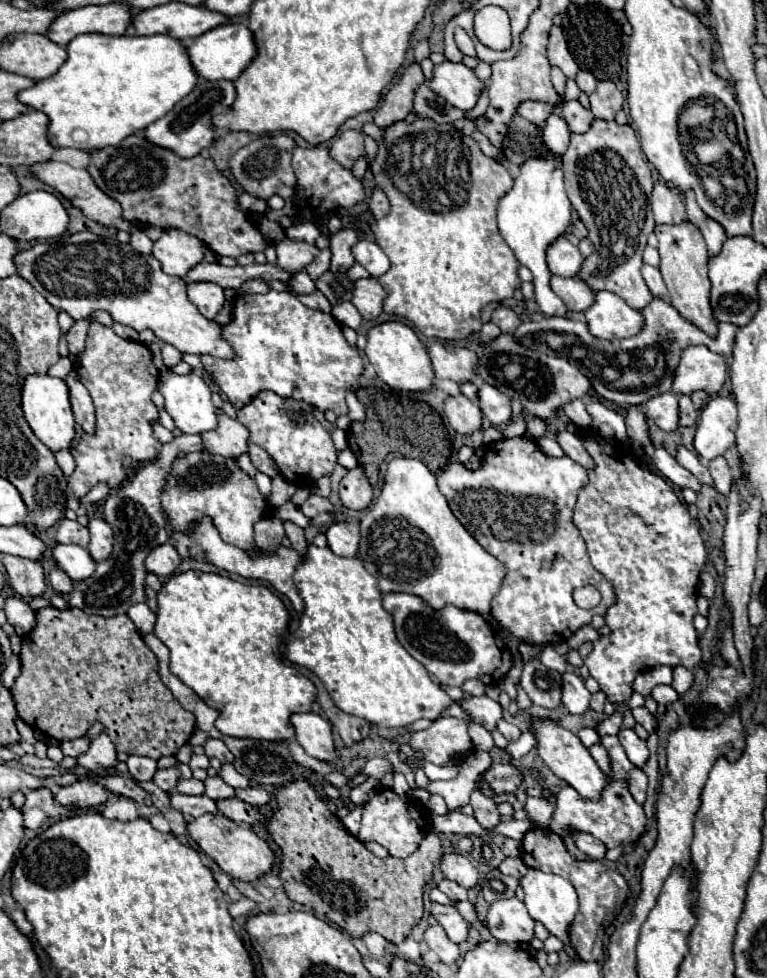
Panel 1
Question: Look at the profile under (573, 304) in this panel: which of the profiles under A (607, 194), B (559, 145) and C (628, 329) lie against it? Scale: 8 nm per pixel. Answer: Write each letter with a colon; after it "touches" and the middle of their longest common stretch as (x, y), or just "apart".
A: touches (586, 282)
B: touches (558, 295)
C: touches (592, 304)

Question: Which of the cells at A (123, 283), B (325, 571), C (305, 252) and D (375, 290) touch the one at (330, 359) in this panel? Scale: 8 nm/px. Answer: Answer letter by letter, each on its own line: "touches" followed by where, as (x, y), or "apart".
A: touches (230, 345)
B: apart
C: apart
D: apart

